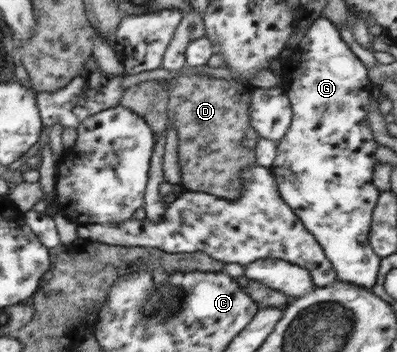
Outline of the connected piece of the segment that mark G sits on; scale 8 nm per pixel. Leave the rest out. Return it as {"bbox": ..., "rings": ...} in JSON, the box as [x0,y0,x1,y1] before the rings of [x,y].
{"bbox":[270,16,380,289],"rings":[[[320,16],[307,29],[295,54],[282,63],[281,89],[289,98],[293,119],[286,136],[278,142],[276,159],[270,167],[280,197],[314,235],[326,258],[335,267],[339,279],[373,289],[380,267],[379,254],[370,242],[371,226],[380,190],[374,185],[374,165],[379,143],[367,118],[373,107],[374,85],[362,61],[338,35],[329,19]]]}

